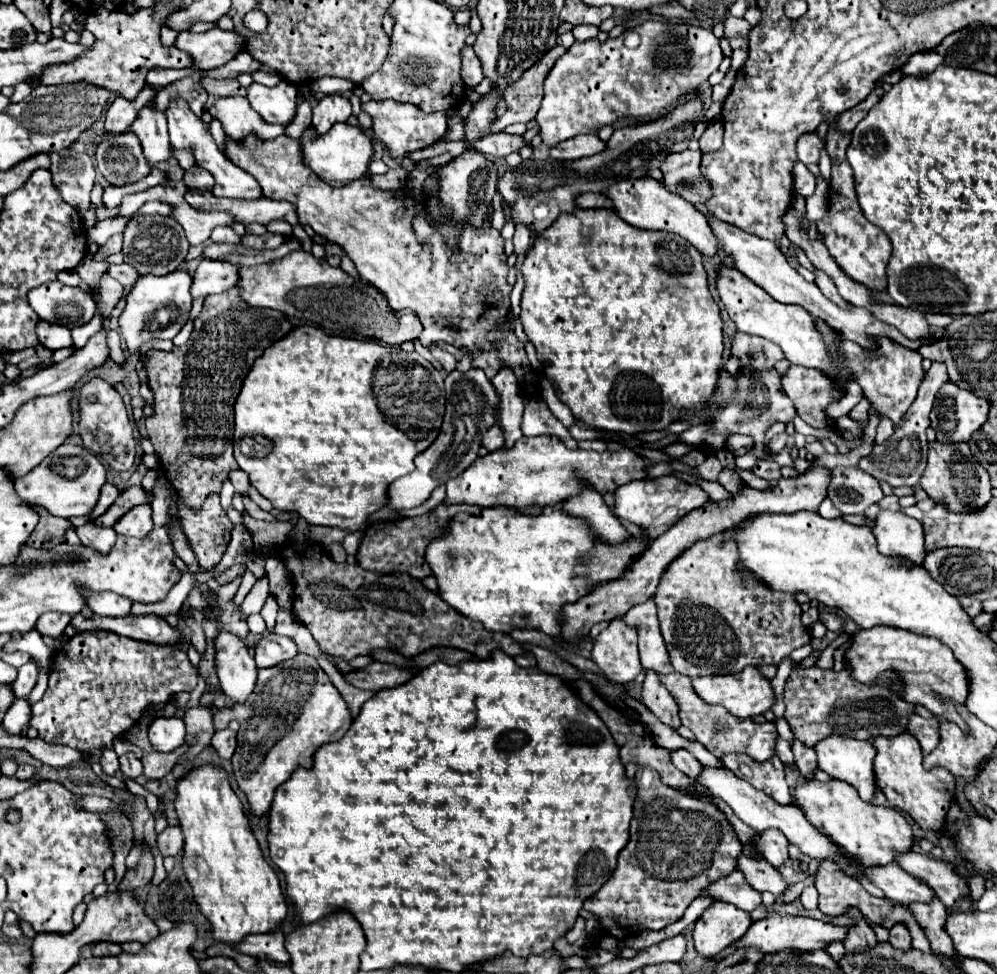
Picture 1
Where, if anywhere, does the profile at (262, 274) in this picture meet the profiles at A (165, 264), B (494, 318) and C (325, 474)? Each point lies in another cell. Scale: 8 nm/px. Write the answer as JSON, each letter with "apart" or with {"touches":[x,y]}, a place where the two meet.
{"A":"apart","B":{"touches":[395,307]},"C":{"touches":[353,337]}}

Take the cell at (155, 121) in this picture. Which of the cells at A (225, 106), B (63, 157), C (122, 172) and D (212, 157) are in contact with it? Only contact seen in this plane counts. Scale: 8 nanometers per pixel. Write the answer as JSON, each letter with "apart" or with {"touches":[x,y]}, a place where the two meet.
{"A":"apart","B":"apart","C":{"touches":[141,148]},"D":{"touches":[167,129]}}

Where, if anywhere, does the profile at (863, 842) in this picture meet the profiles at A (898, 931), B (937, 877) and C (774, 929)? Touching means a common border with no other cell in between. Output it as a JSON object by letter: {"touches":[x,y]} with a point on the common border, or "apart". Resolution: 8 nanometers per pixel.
{"A":"apart","B":{"touches":[898,852]},"C":"apart"}

